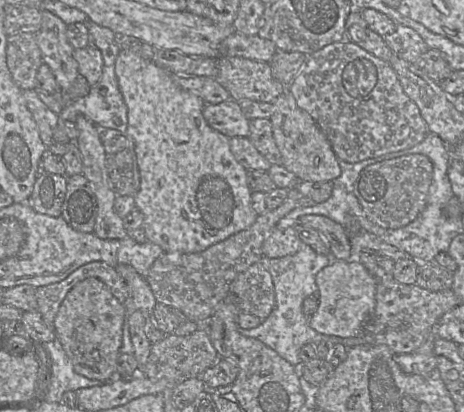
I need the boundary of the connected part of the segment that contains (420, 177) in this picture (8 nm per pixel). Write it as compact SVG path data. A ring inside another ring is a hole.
M409 154L370 164L359 174L354 195L367 218L386 229L398 229L411 223L424 210L433 178L433 164L422 154Z

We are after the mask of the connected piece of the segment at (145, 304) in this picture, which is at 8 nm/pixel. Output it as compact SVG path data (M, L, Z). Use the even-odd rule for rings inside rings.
M118 264L115 269L128 286L128 297L123 303L127 314L140 310L151 316L157 301L146 280L130 265Z

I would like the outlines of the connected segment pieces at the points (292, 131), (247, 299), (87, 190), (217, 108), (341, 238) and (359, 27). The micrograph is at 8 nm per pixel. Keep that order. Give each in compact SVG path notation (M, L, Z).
M287 90L272 102L274 112L270 117L273 137L282 157L282 165L300 181L332 182L341 174L339 159L331 143L314 119L298 107Z
M260 262L238 274L231 284L231 295L241 313L266 319L275 306L275 291L270 273Z
M82 173L67 178L62 217L77 231L94 232L97 201L90 182Z
M234 99L219 104L206 104L203 116L211 128L229 138L249 136L250 120Z
M305 215L297 224L317 230L328 243L333 260L348 261L354 258L350 235L339 223L322 215Z
M352 9L345 22L344 40L363 48L372 55L389 62L393 52L383 36L371 30L362 16L362 10Z

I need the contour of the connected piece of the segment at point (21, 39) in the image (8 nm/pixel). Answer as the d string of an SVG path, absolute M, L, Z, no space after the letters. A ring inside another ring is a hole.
M23 32L7 37L7 66L21 90L36 89L36 75L43 64L35 34Z

